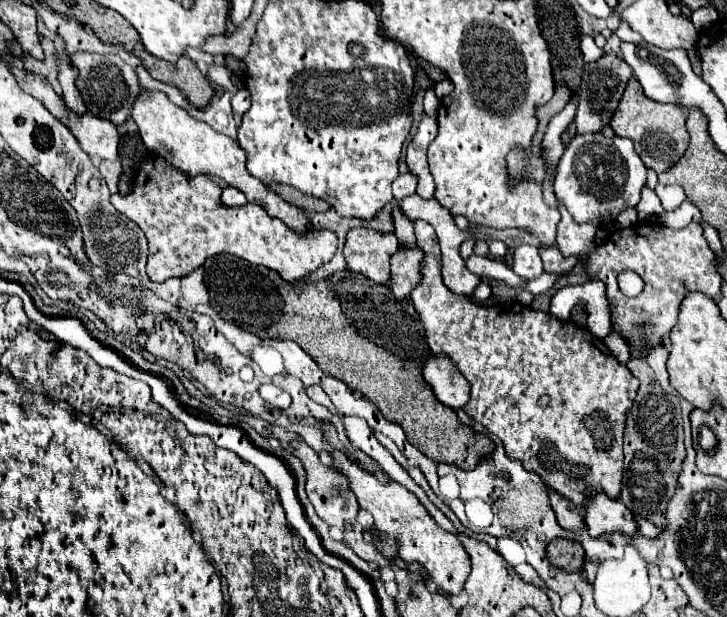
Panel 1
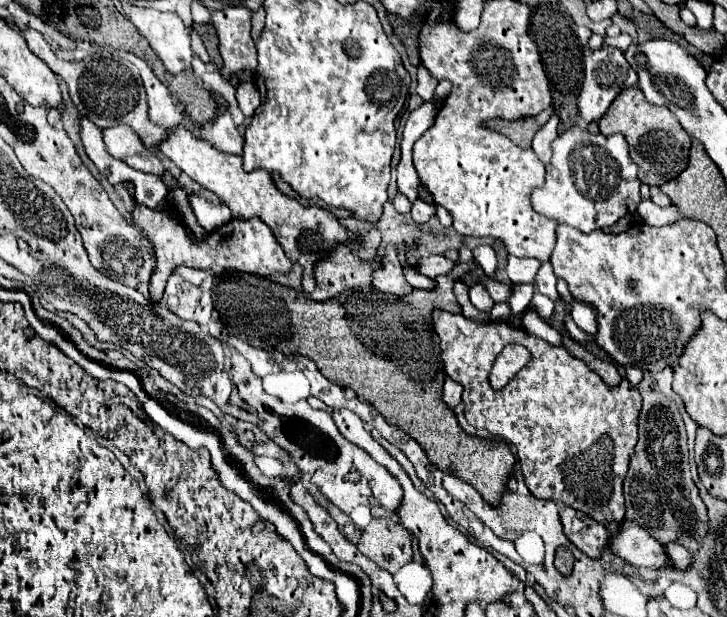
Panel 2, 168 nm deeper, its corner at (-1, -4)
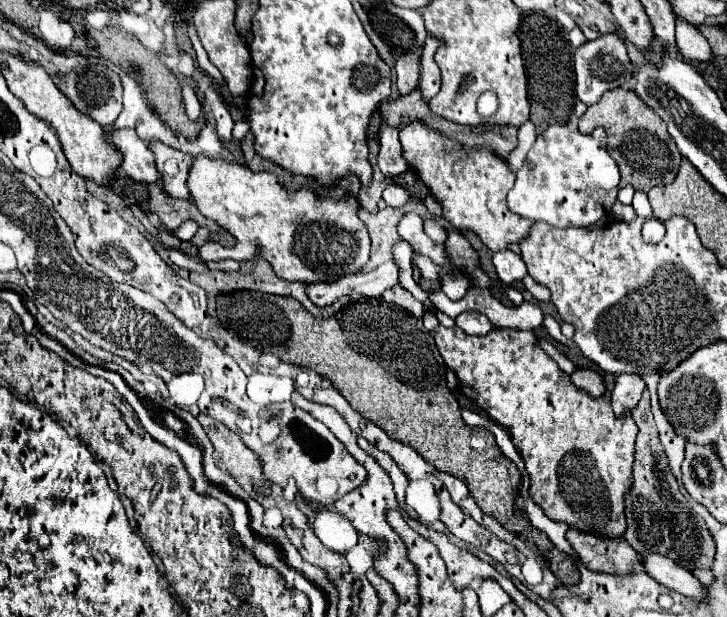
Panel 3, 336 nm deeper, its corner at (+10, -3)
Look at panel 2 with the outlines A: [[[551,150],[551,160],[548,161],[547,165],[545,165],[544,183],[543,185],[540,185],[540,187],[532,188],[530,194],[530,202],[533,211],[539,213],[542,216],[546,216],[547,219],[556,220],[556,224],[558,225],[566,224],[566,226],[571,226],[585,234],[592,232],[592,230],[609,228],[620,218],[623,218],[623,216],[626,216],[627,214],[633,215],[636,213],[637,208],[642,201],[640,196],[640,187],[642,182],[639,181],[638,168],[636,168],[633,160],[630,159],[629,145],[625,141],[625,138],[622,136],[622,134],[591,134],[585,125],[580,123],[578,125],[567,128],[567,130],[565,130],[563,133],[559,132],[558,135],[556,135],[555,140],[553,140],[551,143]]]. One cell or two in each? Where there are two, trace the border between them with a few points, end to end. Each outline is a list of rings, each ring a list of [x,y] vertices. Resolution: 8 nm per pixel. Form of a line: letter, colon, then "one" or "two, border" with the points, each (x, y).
A: one

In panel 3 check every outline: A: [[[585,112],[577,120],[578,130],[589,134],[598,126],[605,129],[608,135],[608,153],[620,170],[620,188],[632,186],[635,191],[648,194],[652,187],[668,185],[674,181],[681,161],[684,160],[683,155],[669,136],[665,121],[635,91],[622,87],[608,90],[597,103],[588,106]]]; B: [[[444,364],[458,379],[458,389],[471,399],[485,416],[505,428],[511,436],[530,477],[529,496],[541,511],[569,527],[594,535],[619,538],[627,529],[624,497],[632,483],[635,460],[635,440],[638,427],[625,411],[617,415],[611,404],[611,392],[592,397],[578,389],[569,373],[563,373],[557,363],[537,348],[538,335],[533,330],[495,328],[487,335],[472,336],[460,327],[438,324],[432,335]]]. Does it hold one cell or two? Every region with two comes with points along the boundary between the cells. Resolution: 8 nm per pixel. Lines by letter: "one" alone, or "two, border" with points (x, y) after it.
A: one
B: one

